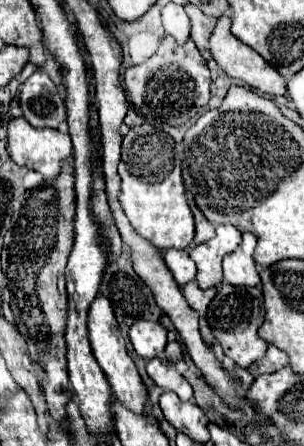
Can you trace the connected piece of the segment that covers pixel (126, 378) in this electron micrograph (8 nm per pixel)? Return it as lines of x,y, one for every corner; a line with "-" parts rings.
101,295
101,297
95,297
95,301
91,303
89,307
89,315
87,315
87,327
89,327
89,341
91,341
91,349
93,349
93,355
97,359
97,363
101,365
113,393
119,397
121,403
125,403
131,411
135,413
143,413
145,407
147,407
147,391
141,383
141,377
137,373
137,367
135,363
131,361
131,357
127,355
127,349
125,349
125,341
119,333
119,325
117,325
117,319
115,319
115,313
111,311
111,303

